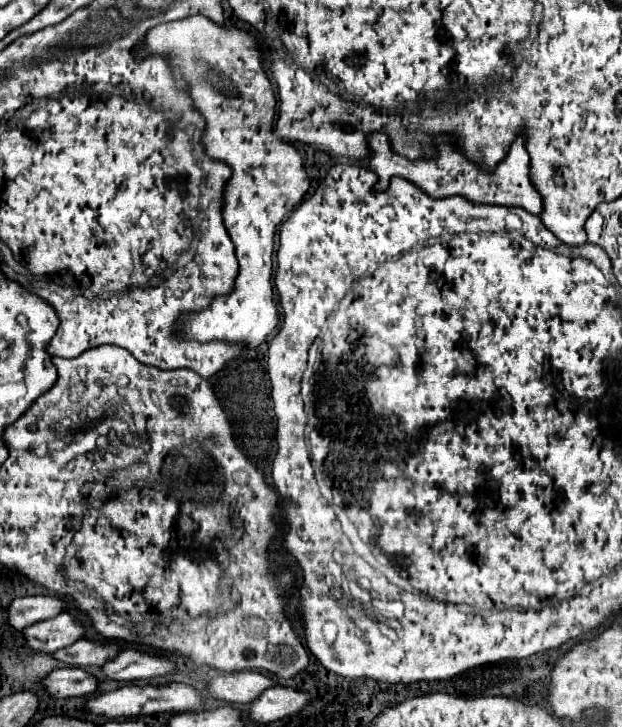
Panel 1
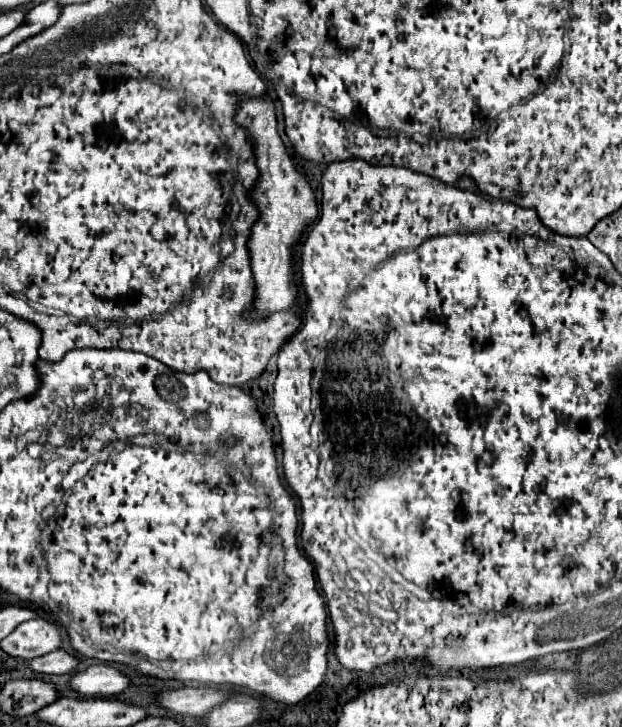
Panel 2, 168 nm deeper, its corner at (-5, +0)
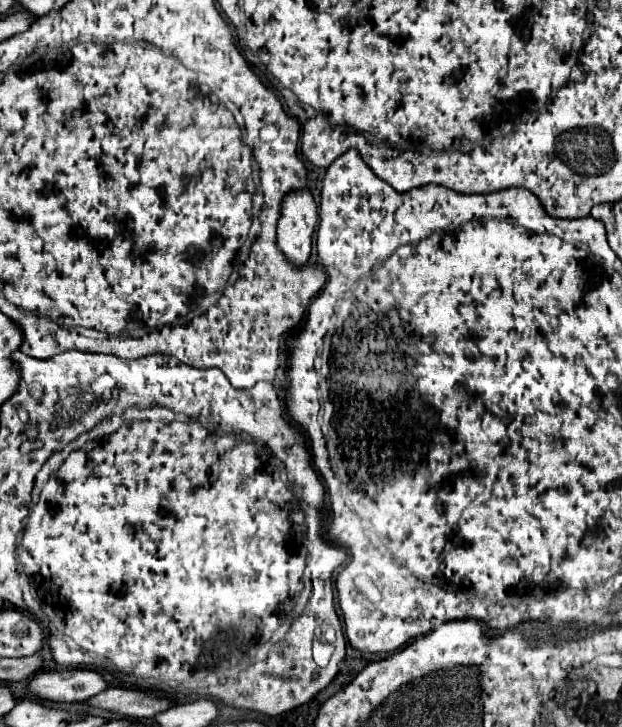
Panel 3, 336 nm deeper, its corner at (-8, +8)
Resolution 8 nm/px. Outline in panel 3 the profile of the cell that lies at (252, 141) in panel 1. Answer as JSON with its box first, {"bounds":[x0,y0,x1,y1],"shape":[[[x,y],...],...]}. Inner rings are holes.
{"bounds":[277,190,319,266],"shape":[[[309,190],[285,196],[281,222],[277,224],[277,246],[281,246],[293,264],[303,266],[309,260],[317,222],[319,214]]]}

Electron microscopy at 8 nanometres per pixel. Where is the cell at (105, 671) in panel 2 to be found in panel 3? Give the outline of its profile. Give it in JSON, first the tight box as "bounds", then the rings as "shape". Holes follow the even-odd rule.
{"bounds":[27,668,107,702],"shape":[[[71,668],[71,670],[49,670],[49,672],[39,672],[35,674],[27,688],[39,698],[39,700],[49,700],[49,702],[83,702],[83,698],[89,698],[101,690],[107,688],[105,680],[101,678],[99,672],[95,670],[81,670],[81,668]]]}

